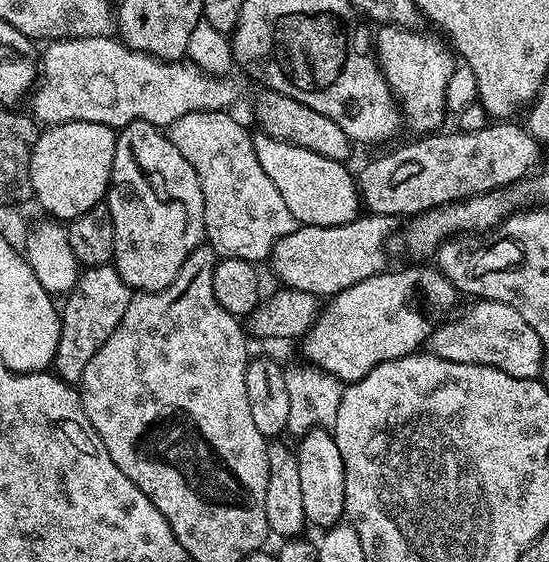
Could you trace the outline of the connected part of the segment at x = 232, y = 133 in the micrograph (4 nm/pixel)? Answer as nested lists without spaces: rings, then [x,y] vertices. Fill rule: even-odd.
[[[230,111],[194,112],[177,118],[166,129],[167,137],[185,154],[185,162],[197,170],[205,206],[205,240],[216,257],[266,261],[273,246],[285,234],[294,232],[297,221],[281,198],[269,174],[261,170],[253,150],[252,133],[231,117]]]

